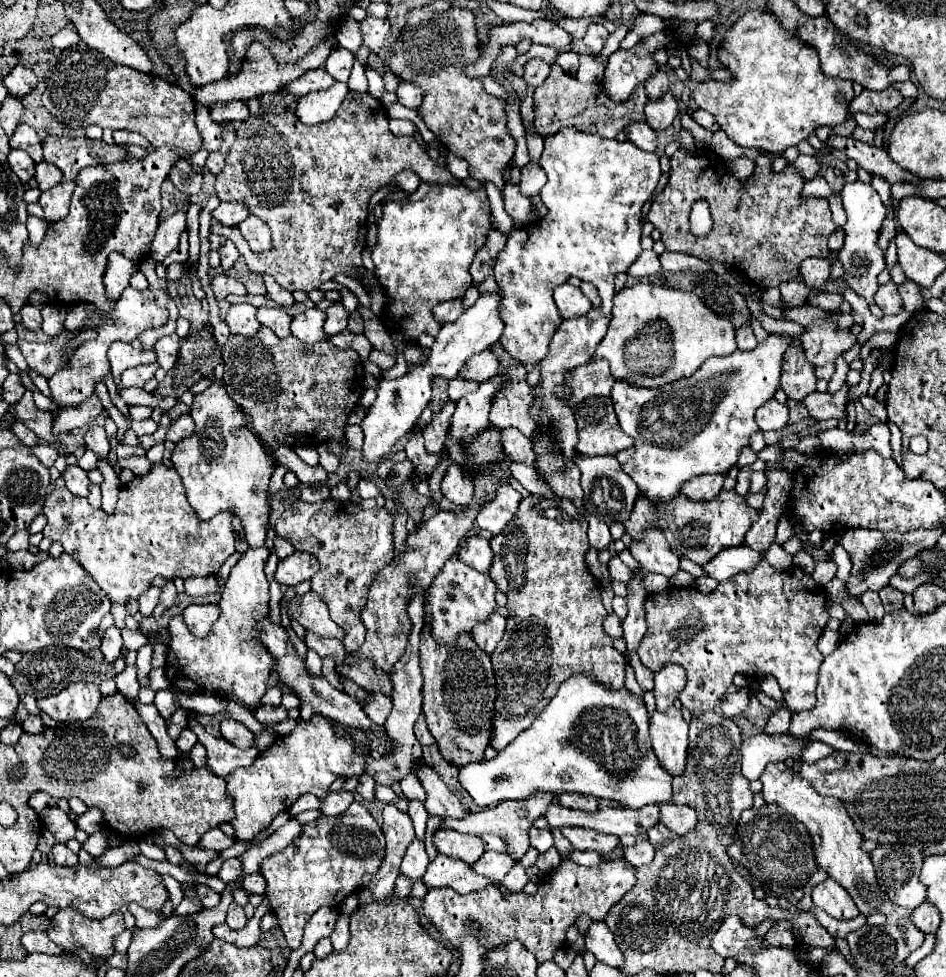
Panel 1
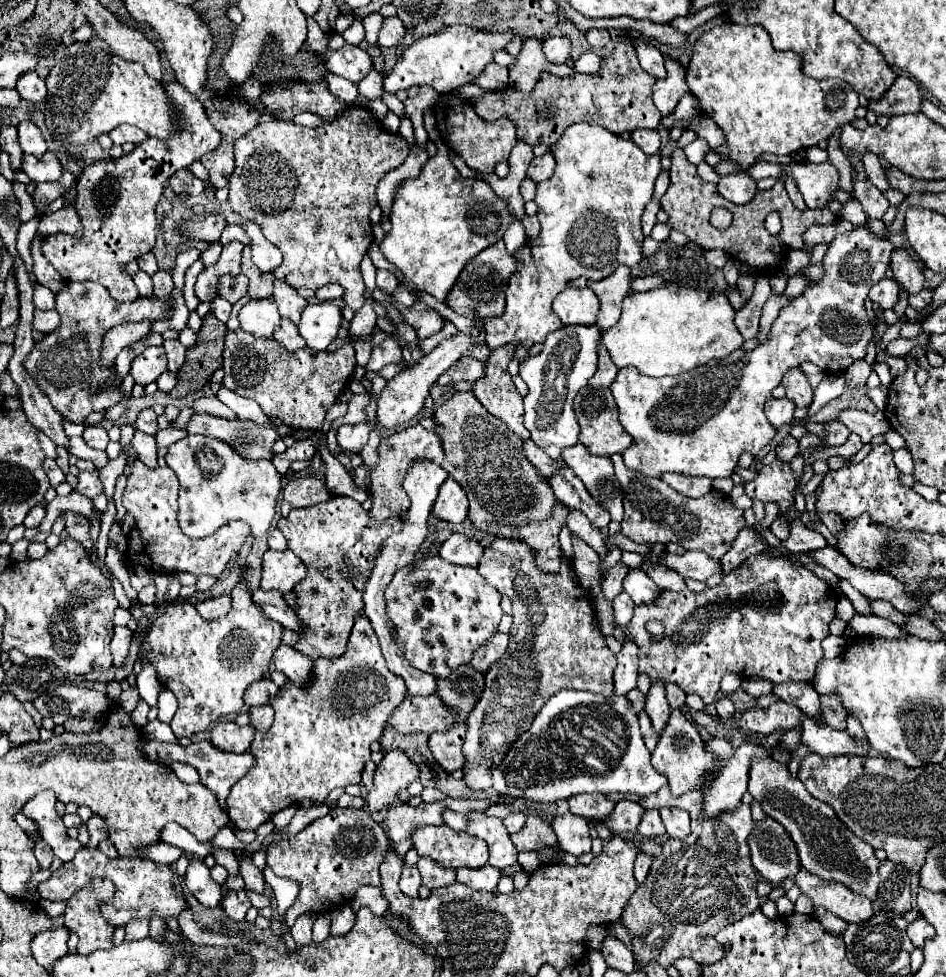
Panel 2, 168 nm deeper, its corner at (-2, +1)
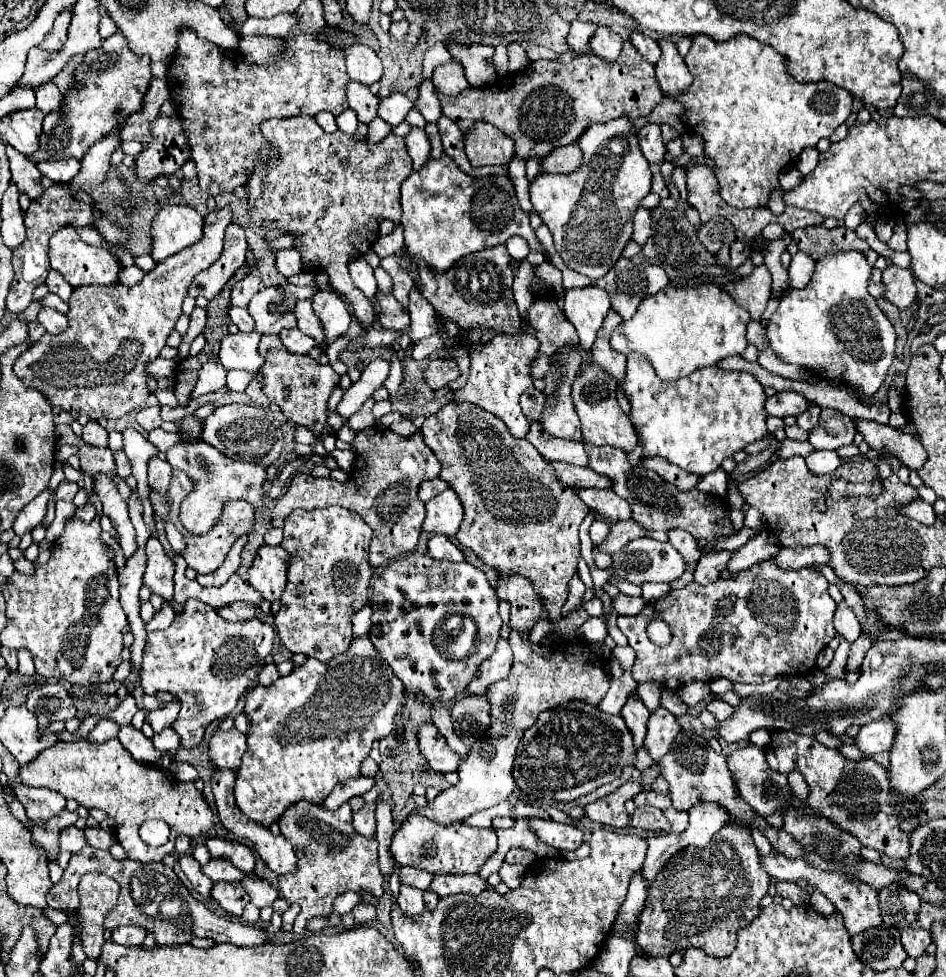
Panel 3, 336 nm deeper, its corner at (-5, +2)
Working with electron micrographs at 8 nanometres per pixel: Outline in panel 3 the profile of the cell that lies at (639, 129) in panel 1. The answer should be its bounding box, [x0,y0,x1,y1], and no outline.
[638,124,666,164]

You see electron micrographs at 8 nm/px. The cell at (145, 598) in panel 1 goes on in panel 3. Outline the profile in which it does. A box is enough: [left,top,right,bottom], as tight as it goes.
[144,538,174,600]

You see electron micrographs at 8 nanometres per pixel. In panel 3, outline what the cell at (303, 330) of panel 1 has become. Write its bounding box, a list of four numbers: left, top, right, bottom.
[312,290,350,344]

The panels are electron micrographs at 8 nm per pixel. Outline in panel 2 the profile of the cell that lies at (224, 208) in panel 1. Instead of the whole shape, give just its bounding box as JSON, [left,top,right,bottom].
[181,213,227,241]

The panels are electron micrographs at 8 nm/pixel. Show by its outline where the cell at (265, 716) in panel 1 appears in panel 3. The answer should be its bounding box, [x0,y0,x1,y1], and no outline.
[258,662,280,684]

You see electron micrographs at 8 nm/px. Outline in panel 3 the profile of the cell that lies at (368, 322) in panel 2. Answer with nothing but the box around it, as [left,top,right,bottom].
[348,258,376,300]

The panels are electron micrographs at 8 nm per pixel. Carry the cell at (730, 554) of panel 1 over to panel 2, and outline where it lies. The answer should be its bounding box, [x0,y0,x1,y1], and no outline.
[657,551,723,581]

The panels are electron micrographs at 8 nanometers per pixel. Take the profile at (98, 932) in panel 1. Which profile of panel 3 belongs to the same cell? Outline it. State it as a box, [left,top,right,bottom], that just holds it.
[80,872,120,958]

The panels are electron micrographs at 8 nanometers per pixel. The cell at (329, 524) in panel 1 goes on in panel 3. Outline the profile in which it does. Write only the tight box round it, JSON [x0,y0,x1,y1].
[274,506,372,662]

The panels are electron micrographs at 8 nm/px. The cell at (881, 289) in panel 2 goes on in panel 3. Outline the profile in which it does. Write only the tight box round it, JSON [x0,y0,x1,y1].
[868,268,882,298]

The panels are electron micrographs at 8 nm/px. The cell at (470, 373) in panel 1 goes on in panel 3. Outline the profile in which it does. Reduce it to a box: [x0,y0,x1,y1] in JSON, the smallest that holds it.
[424,358,458,390]

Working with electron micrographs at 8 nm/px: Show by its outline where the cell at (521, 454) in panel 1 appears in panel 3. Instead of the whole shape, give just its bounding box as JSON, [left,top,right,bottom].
[550,462,612,488]

